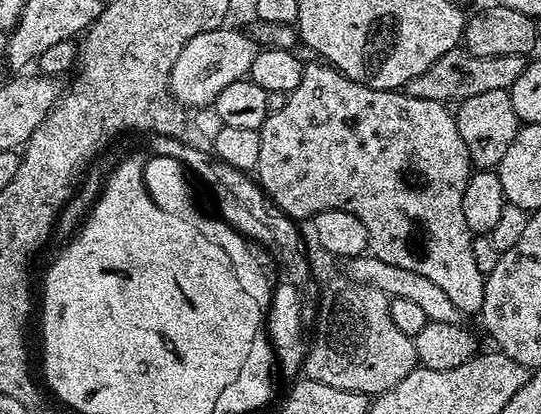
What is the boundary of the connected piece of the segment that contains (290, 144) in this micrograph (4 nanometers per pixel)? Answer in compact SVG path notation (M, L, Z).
M317 64L318 66L303 65L300 84L285 95L282 107L267 114L264 124L259 128L260 136L260 160L256 167L256 181L275 206L278 206L295 220L313 219L315 214L325 210L347 210L352 212L368 228L368 240L370 241L369 253L375 258L384 260L384 264L396 264L396 268L404 268L408 272L420 272L432 284L436 284L456 304L456 308L463 316L477 315L484 304L484 288L486 279L476 268L476 259L472 257L472 244L474 238L470 233L468 224L464 224L464 210L462 208L462 197L464 188L468 184L472 173L470 153L464 144L464 140L458 131L457 117L452 113L451 107L445 102L436 100L420 100L416 96L397 90L377 90L361 86L350 78L334 69L330 64Z

